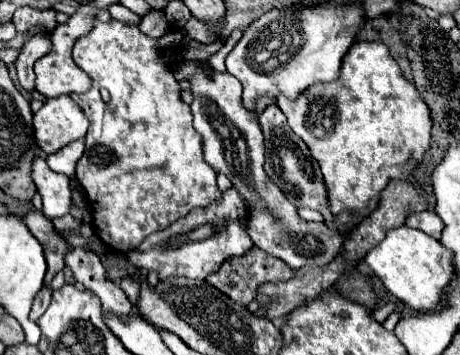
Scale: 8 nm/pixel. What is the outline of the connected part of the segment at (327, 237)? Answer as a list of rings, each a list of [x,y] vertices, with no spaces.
[[[202,64],[198,72],[188,76],[192,92],[194,128],[202,136],[204,162],[216,172],[228,176],[232,186],[246,202],[248,222],[246,232],[254,246],[284,260],[290,268],[326,266],[342,248],[344,236],[332,232],[322,222],[306,222],[296,214],[296,208],[282,196],[282,190],[264,172],[264,136],[258,124],[258,114],[242,108],[242,84],[228,72],[216,72]]]

